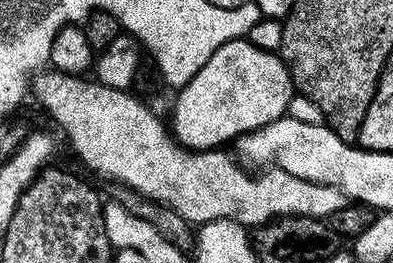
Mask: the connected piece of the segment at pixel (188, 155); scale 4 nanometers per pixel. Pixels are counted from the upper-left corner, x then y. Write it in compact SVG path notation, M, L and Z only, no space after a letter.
M42 70L33 77L31 81L31 92L32 95L37 95L38 102L49 111L50 118L65 131L66 136L69 138L69 144L73 147L74 154L77 155L91 171L98 172L99 175L106 176L109 180L117 180L113 182L130 188L133 192L137 192L140 196L145 197L146 200L151 200L155 204L162 204L164 208L175 210L175 214L179 214L183 219L188 220L190 225L200 226L212 220L237 220L246 226L260 226L266 224L269 220L276 220L278 216L319 216L328 218L331 214L335 214L335 210L343 210L343 206L347 202L347 197L343 194L343 190L339 190L335 186L307 182L303 178L295 178L295 174L287 174L283 170L274 167L262 171L265 172L262 176L252 176L251 173L244 172L244 170L249 170L242 167L232 155L229 157L228 154L225 153L225 150L190 150L188 148L183 148L173 139L170 129L166 127L166 125L164 128L161 124L153 124L152 110L149 109L143 101L136 100L136 98L132 96L134 94L132 91L119 88L108 88L107 86L103 86L100 82L94 82L92 79L90 79L91 81L85 79L89 78L67 76L64 72L56 70Z

